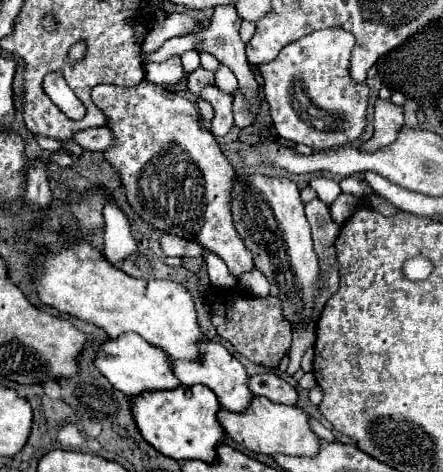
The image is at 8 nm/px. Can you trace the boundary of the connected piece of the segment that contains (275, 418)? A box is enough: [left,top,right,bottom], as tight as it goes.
[219,396,319,456]

